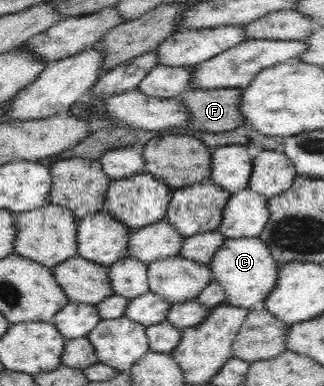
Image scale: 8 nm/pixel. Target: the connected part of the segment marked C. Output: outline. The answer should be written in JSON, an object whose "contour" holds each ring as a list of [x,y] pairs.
{"contour":[[[250,237],[247,239],[225,238],[208,265],[211,268],[214,280],[224,289],[226,302],[246,308],[248,311],[250,306],[254,306],[256,302],[265,302],[268,293],[276,286],[279,271],[279,264],[275,262],[275,258],[271,255],[269,248],[259,237]]]}

